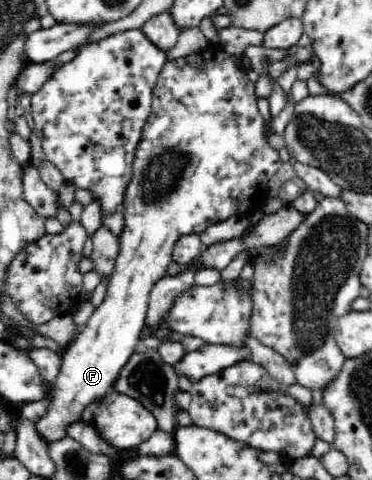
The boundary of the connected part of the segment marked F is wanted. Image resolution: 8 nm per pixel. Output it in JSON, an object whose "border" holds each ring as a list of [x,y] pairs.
{"border":[[[209,43],[207,47],[201,51],[181,57],[171,59],[163,66],[162,72],[159,74],[157,83],[153,89],[152,110],[151,115],[143,125],[141,139],[137,143],[135,149],[135,158],[131,165],[131,179],[125,185],[125,197],[121,210],[123,211],[124,226],[119,236],[119,251],[115,259],[113,271],[108,279],[106,293],[103,301],[93,311],[92,315],[87,319],[86,323],[81,327],[77,337],[65,347],[61,354],[62,367],[59,376],[55,383],[55,391],[53,391],[53,401],[48,405],[48,411],[41,417],[37,430],[39,434],[51,443],[51,441],[61,440],[66,437],[66,430],[70,424],[78,421],[82,417],[82,411],[88,404],[95,400],[102,399],[106,394],[112,391],[115,381],[119,378],[119,373],[123,367],[130,361],[130,355],[135,353],[138,345],[139,335],[141,335],[141,327],[146,323],[146,313],[150,298],[150,291],[157,281],[167,274],[167,267],[172,261],[172,251],[177,240],[182,235],[200,234],[203,233],[210,225],[215,225],[229,219],[231,216],[245,218],[257,211],[261,211],[263,206],[270,198],[268,194],[269,180],[281,167],[285,159],[285,153],[273,149],[269,146],[267,138],[263,136],[263,115],[257,109],[257,94],[255,94],[255,83],[249,79],[246,71],[242,68],[239,58],[227,53],[220,44]]]}

